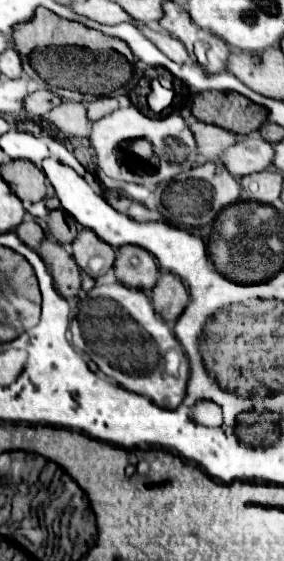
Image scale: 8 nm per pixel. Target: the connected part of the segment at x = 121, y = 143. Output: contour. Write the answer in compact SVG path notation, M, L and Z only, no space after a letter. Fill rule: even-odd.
M129 106L129 108L119 108L113 114L105 116L103 120L97 120L93 124L93 132L91 132L91 144L97 150L97 160L99 160L99 168L117 180L125 180L125 182L137 182L137 184L147 184L147 186L157 186L159 182L167 182L173 180L179 172L189 170L195 160L197 160L197 144L195 144L195 136L191 136L191 128L187 128L187 122L181 114L171 114L165 118L149 118L145 116L137 106ZM137 138L145 138L153 144L153 160L141 160L137 156L131 154L131 162L129 162L129 146L133 140Z

